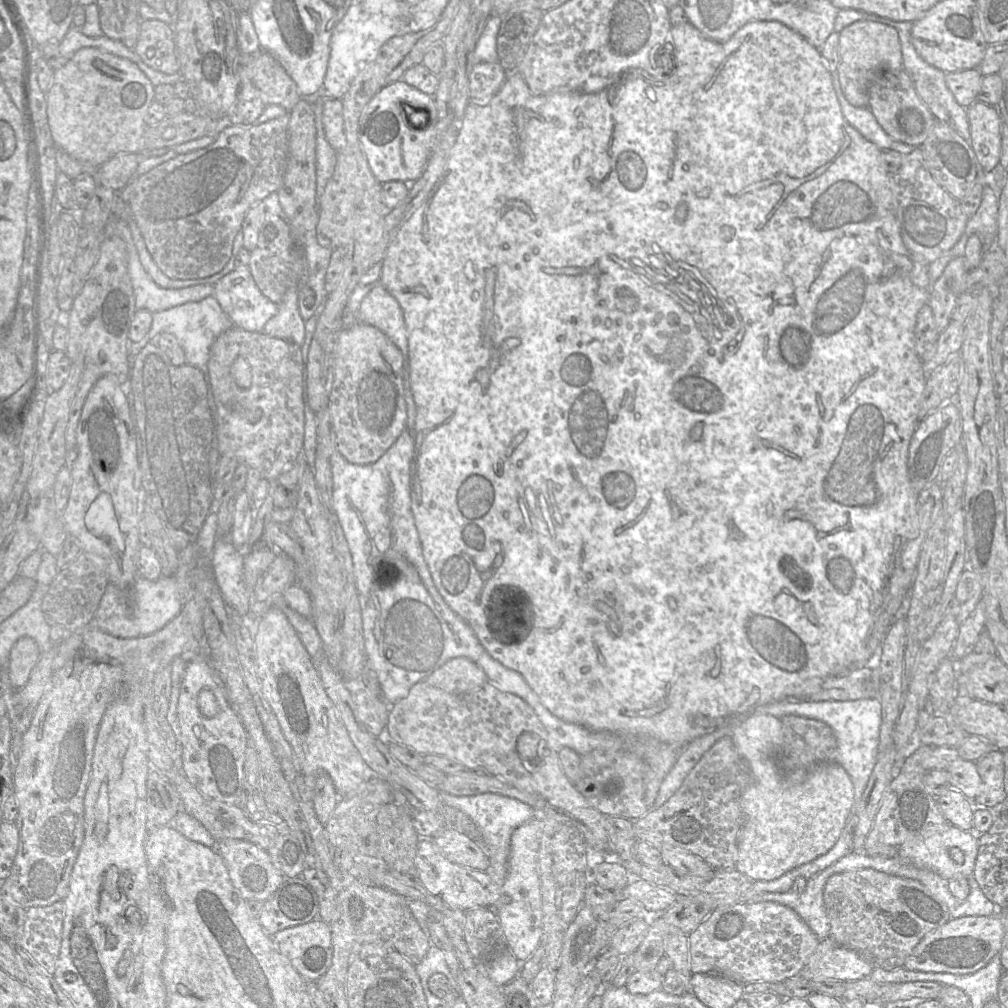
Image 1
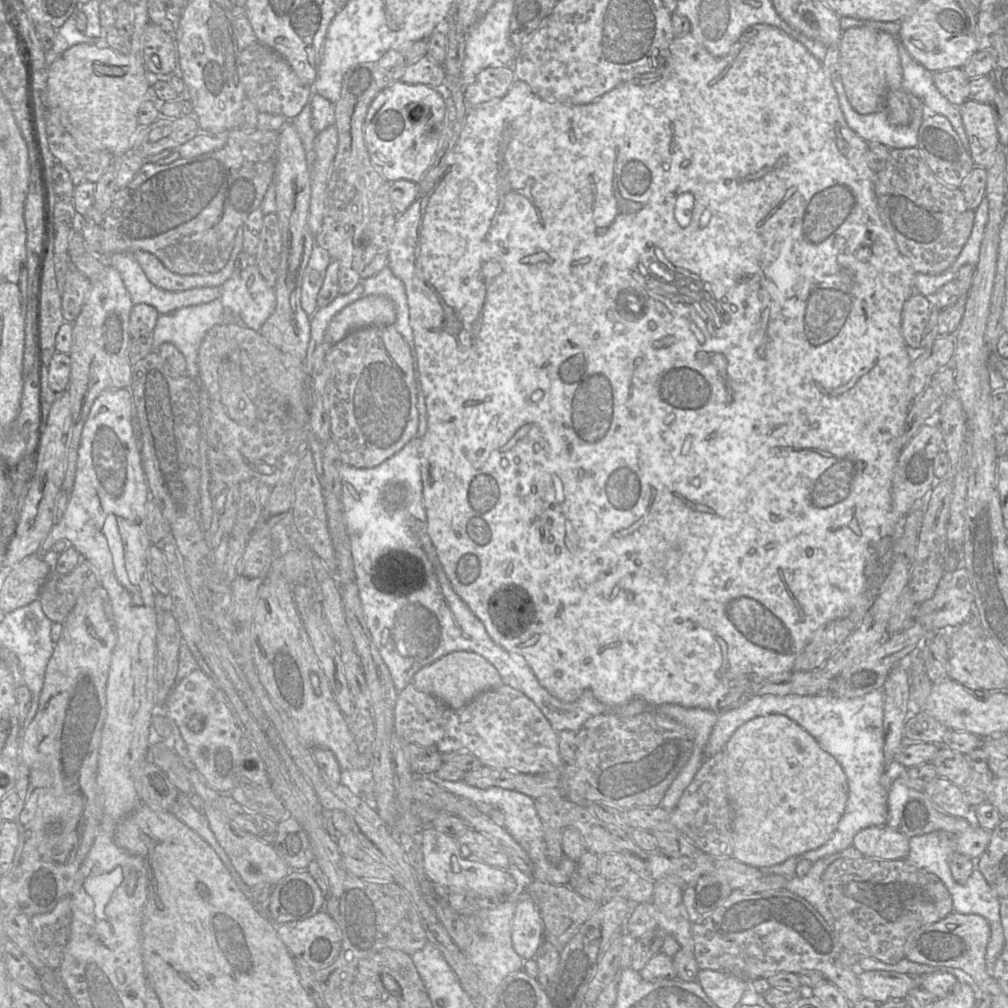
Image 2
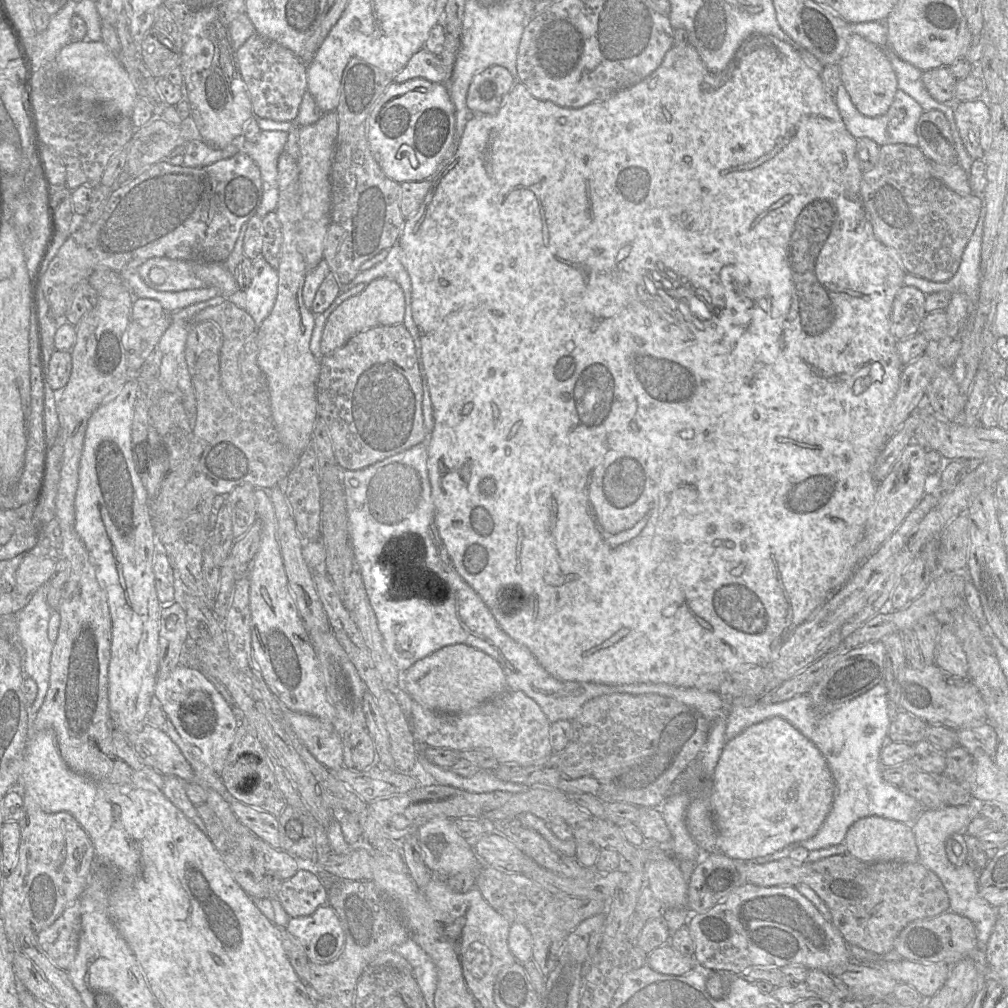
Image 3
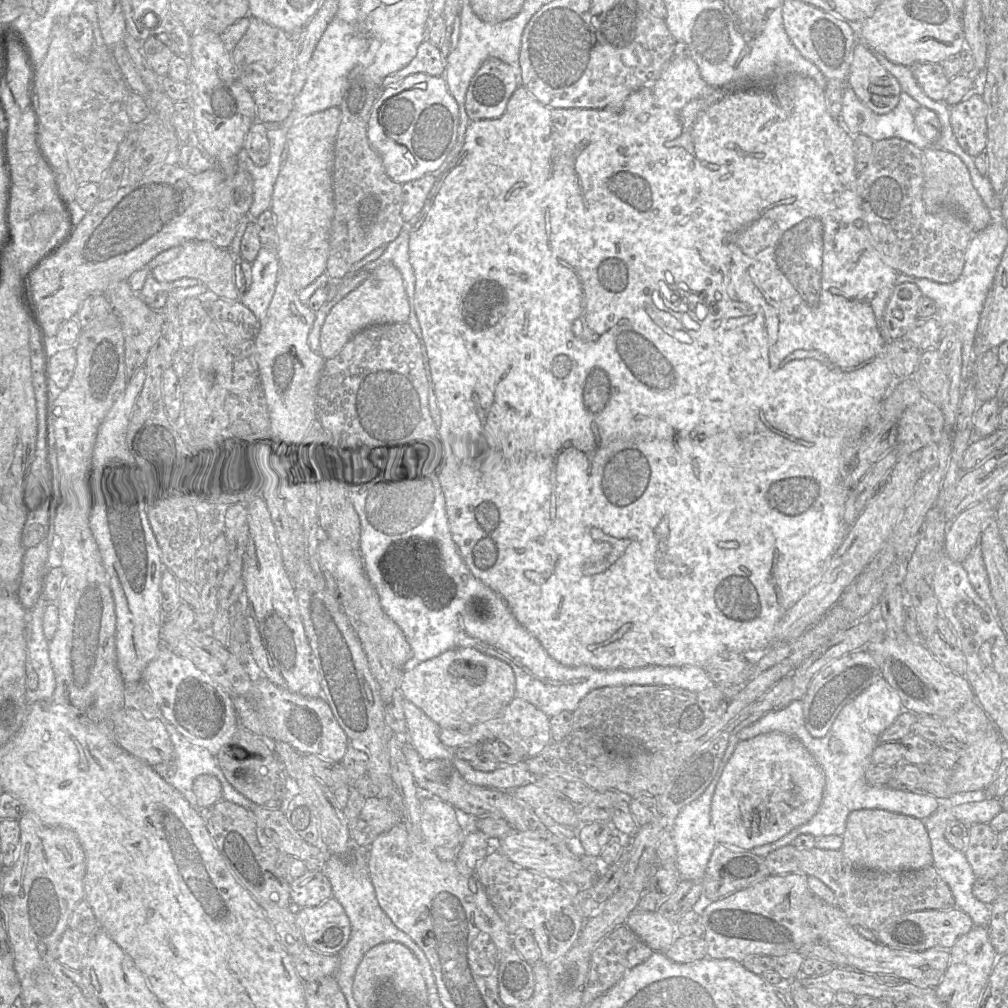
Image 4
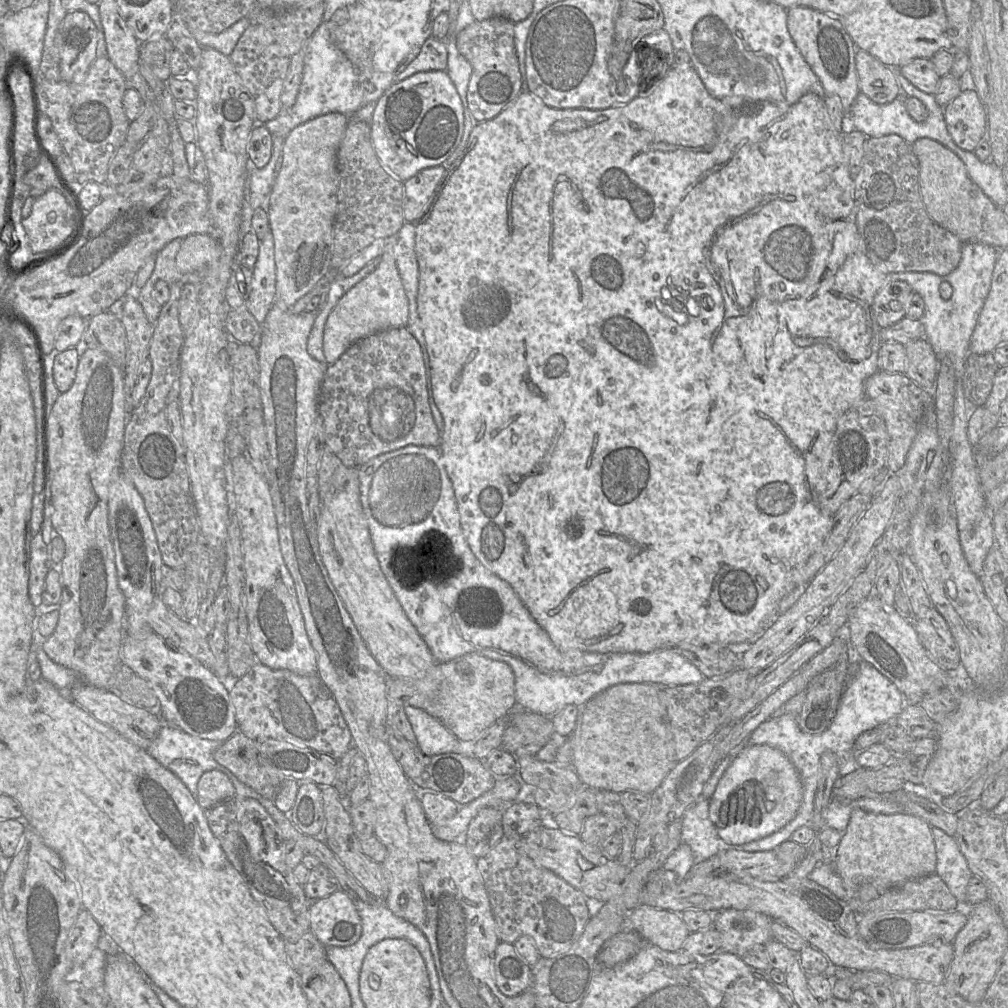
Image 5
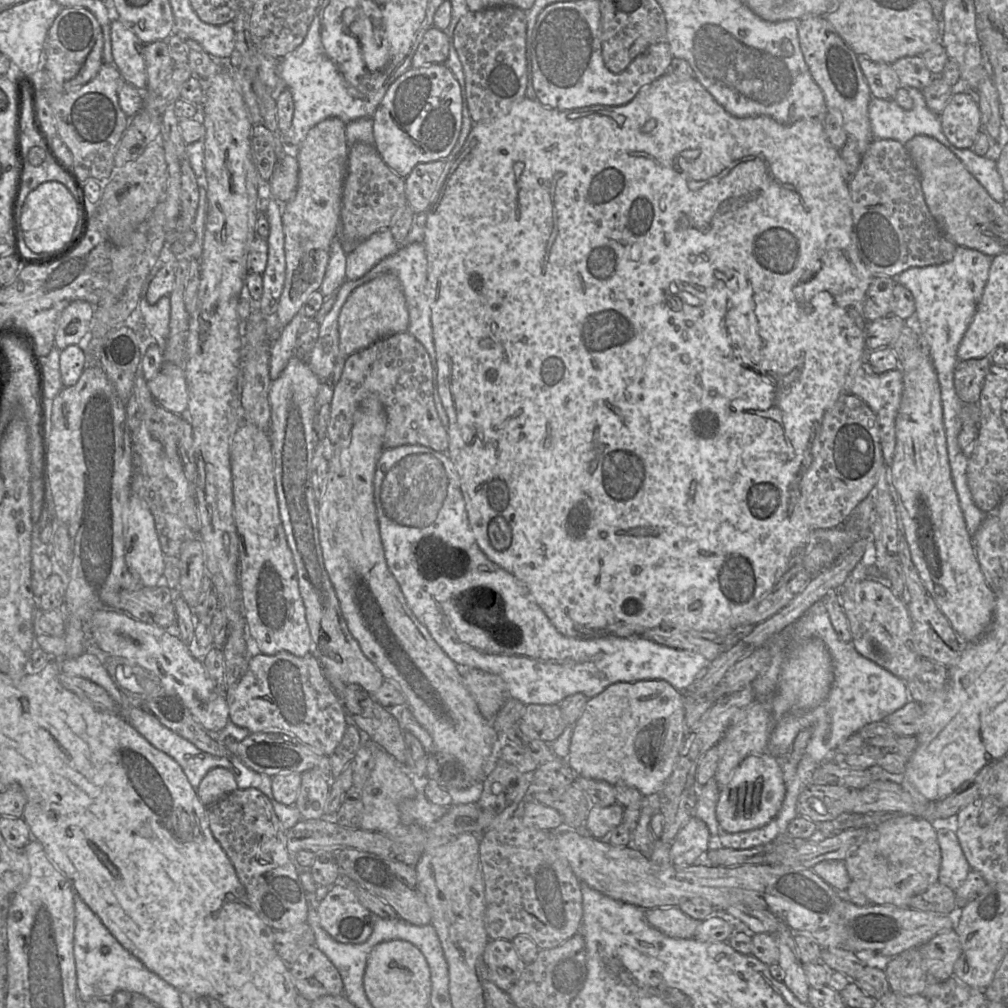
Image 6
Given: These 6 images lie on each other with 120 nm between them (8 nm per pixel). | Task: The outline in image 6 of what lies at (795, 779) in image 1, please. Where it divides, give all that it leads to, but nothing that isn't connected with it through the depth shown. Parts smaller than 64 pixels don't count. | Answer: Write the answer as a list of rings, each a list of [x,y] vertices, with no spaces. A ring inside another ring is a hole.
[[[767,751],[747,756],[735,769],[729,783],[720,790],[716,818],[721,830],[737,833],[765,826],[778,814],[785,795],[786,785],[777,759]]]

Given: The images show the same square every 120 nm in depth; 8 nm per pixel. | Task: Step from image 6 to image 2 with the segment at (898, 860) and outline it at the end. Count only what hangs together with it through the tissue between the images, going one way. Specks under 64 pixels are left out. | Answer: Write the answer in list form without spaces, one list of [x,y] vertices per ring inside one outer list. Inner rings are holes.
[[[887,825],[873,826],[859,831],[852,846],[867,857],[905,859],[909,853],[909,838]]]

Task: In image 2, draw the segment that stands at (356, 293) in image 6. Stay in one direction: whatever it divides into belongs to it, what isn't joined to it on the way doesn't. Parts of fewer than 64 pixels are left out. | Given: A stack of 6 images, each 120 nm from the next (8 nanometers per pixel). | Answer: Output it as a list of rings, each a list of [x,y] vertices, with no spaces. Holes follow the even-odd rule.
[[[385,296],[362,297],[343,308],[330,321],[324,341],[334,345],[354,330],[366,326],[394,326],[396,309]]]

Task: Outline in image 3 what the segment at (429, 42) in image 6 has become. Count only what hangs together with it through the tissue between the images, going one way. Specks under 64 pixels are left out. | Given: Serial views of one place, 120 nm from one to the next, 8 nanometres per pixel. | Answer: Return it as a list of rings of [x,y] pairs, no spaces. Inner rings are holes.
[[[426,48],[415,53],[406,66],[393,77],[394,83],[403,83],[413,78],[423,78],[433,83],[445,81],[445,71],[439,56]]]

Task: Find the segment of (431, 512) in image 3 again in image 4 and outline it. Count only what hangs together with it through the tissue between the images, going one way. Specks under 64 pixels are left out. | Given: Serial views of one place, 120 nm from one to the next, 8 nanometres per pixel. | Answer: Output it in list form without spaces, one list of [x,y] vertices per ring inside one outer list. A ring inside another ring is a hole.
[[[414,447],[381,457],[366,466],[348,471],[348,481],[353,505],[360,519],[360,555],[368,579],[375,588],[380,603],[386,614],[393,619],[403,631],[412,650],[411,664],[419,664],[422,661],[432,659],[440,654],[458,647],[471,647],[487,655],[494,656],[507,663],[515,674],[515,697],[521,698],[545,713],[548,717],[553,717],[562,711],[574,712],[581,700],[591,691],[605,688],[617,687],[621,684],[650,685],[651,682],[672,681],[672,679],[699,679],[713,687],[708,673],[702,666],[647,666],[631,669],[602,670],[588,665],[568,667],[553,659],[540,641],[527,631],[515,618],[505,600],[489,586],[476,578],[466,565],[455,541],[453,540],[446,510],[445,488],[439,470],[439,461],[435,447]]]

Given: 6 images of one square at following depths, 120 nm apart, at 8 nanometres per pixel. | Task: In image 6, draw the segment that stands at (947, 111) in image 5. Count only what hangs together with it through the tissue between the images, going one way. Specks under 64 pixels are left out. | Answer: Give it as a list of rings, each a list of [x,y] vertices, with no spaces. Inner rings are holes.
[[[974,92],[954,93],[940,114],[942,131],[958,149],[971,149],[982,129]]]

